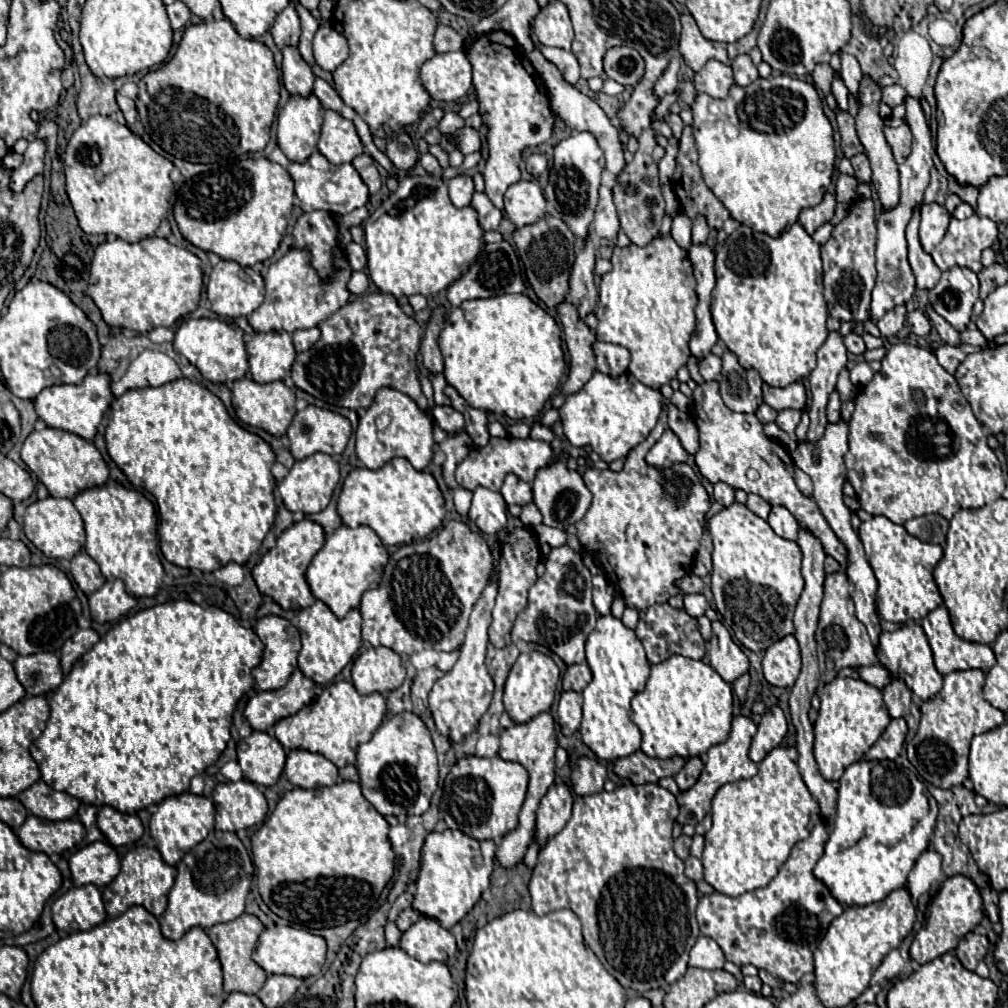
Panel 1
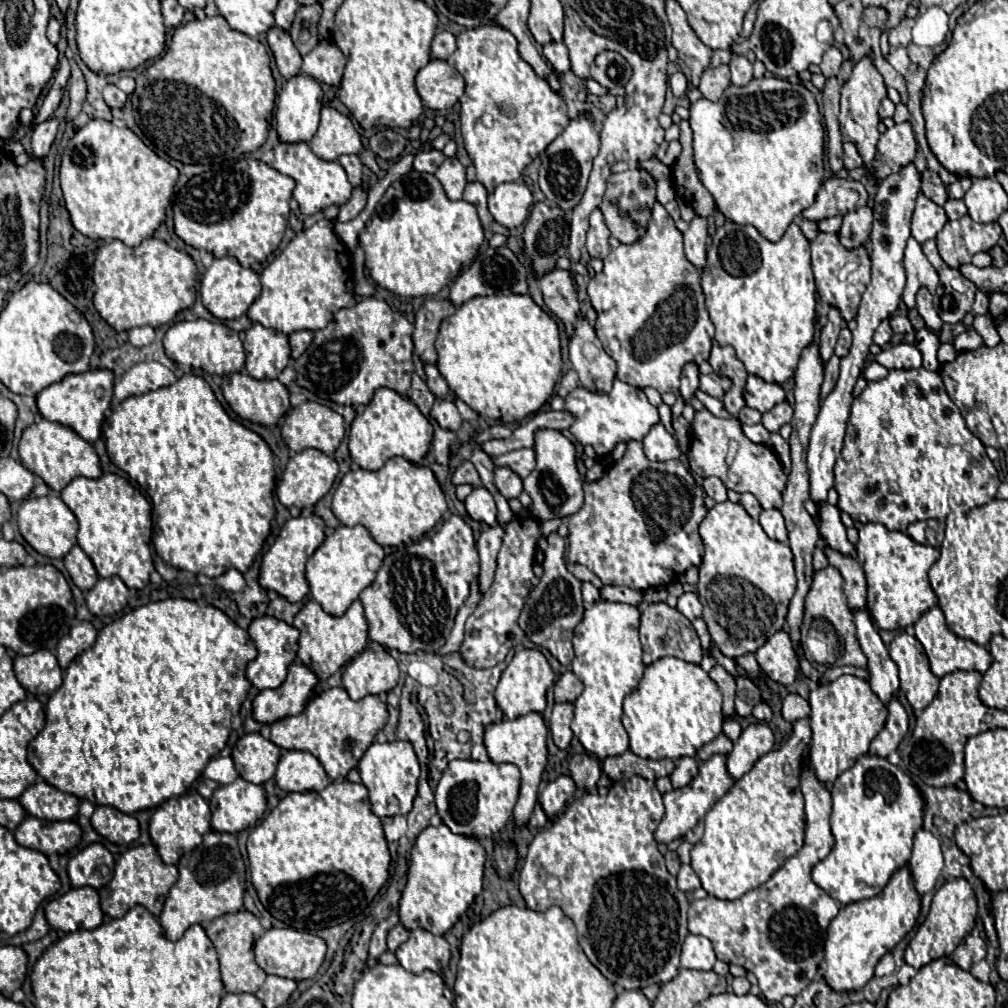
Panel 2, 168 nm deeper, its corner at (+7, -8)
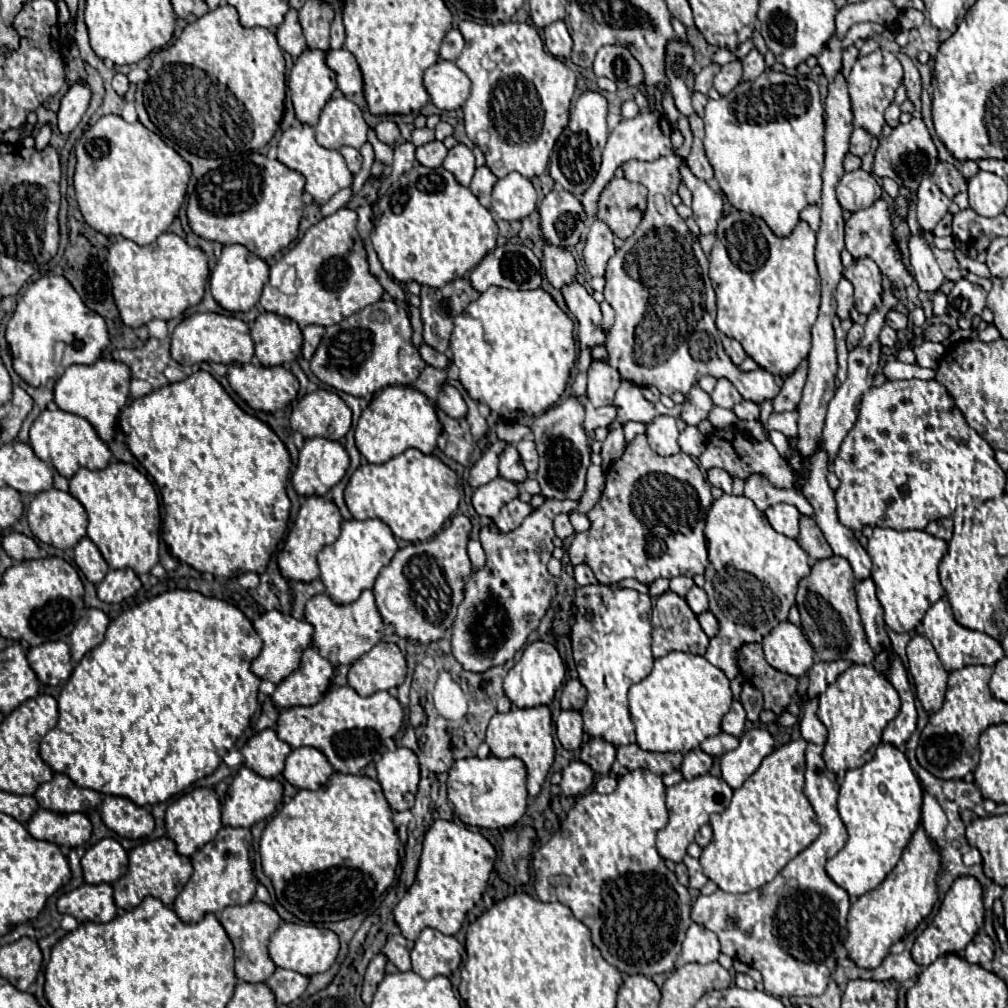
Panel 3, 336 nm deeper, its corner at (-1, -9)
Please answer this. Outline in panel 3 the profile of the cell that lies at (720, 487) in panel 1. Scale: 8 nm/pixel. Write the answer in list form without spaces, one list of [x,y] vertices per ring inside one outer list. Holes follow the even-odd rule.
[[[717,467],[709,469],[709,471],[707,471],[707,479],[709,479],[709,483],[711,483],[711,485],[715,485],[715,487],[723,489],[725,493],[731,493],[733,479],[731,479],[731,475],[729,475],[725,469],[717,469]]]

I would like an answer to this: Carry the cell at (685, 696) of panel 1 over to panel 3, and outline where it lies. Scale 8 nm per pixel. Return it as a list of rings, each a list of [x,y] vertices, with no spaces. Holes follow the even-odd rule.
[[[671,651],[655,659],[653,671],[629,687],[629,711],[637,745],[645,751],[687,753],[707,737],[719,735],[719,721],[731,707],[729,679],[701,655]]]

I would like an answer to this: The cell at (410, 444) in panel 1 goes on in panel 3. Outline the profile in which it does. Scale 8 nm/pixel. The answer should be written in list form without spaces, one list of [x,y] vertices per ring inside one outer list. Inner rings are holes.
[[[389,385],[367,405],[367,409],[363,409],[355,429],[355,443],[369,463],[385,463],[409,447],[431,453],[437,445],[439,433],[441,423],[435,407],[419,389],[411,385]]]

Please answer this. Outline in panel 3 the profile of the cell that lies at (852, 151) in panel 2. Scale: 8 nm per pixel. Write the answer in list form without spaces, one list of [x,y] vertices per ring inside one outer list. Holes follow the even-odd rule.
[[[855,127],[851,135],[851,153],[863,157],[865,153],[869,153],[869,145],[871,145],[871,135],[865,129]]]

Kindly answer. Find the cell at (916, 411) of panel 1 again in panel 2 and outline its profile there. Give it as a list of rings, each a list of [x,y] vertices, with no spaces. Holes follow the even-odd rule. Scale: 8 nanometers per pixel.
[[[893,368],[885,378],[867,382],[861,396],[853,400],[845,446],[835,464],[835,490],[839,494],[837,506],[853,520],[859,520],[861,524],[881,522],[887,530],[905,532],[909,524],[919,520],[937,518],[939,522],[945,522],[953,508],[967,512],[983,506],[995,498],[997,488],[997,470],[987,458],[981,440],[969,432],[959,408],[947,396],[939,372],[925,368]],[[891,482],[899,484],[897,492],[889,490]]]

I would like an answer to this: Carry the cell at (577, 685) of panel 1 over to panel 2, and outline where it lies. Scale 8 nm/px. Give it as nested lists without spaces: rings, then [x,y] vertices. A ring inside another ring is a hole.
[[[563,672],[555,684],[555,702],[575,702],[583,692],[583,682],[571,672]]]

